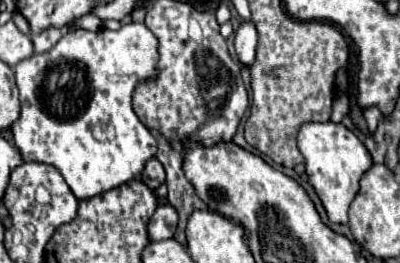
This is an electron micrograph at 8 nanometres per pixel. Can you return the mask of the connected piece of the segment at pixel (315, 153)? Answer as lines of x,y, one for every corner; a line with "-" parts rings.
307,122
297,136
299,152
305,158
309,184
321,198
331,222
347,222
347,210
359,192
359,178
371,168
373,158
365,144
341,122

